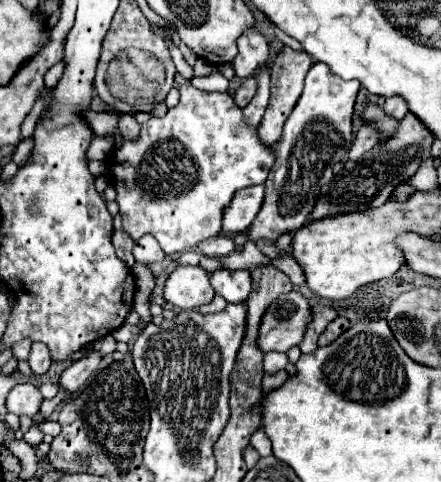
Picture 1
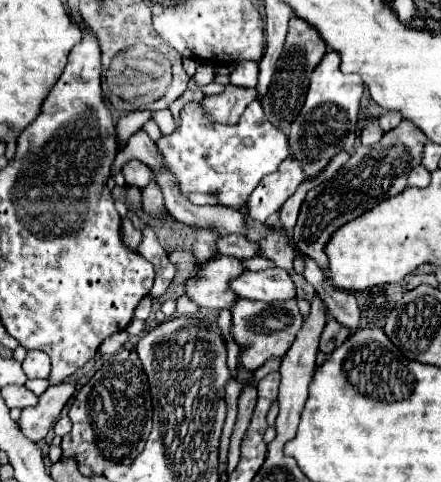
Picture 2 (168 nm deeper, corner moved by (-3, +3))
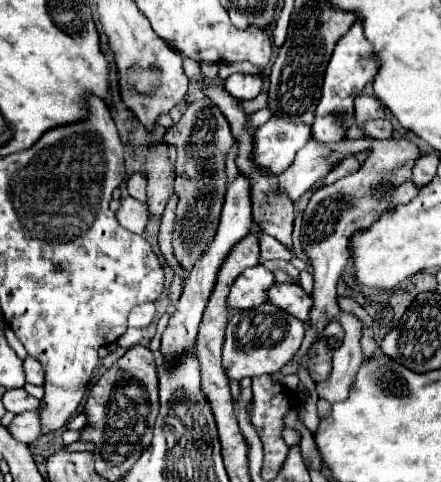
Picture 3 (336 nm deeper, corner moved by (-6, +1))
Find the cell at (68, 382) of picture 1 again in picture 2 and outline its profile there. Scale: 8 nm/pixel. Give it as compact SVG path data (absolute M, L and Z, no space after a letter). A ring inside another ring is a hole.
M63 381L63 385L51 385L35 407L27 407L21 411L21 431L31 441L41 441L55 419L59 419L61 409L75 393L75 383Z

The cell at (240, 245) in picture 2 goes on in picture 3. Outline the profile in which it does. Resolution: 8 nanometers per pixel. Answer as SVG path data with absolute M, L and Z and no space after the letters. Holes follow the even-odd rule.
M260 235L260 263L268 261L268 259L290 261L292 257L294 257L294 253L286 245L280 245L278 239L274 239L270 235Z

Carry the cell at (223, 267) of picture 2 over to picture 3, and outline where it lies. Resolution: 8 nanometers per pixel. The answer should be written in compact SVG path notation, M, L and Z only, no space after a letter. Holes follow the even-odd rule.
M264 265L250 267L232 283L228 303L232 309L250 309L268 303L266 291L274 283L276 283L274 275Z

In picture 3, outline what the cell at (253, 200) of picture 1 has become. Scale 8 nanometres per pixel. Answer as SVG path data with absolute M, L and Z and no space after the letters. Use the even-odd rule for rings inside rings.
M346 139L336 145L310 141L306 147L298 151L294 163L282 175L278 175L280 191L288 193L292 201L298 201L318 179L326 177L342 159L368 151L370 151L368 139L356 141Z

